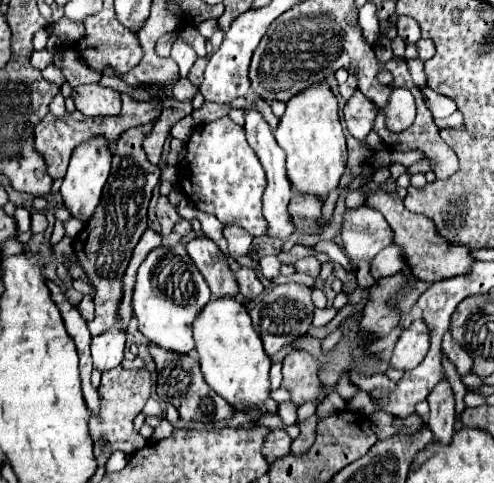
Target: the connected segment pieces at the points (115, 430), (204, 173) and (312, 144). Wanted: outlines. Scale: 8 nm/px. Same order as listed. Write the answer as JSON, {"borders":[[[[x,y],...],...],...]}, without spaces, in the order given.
{"borders":[[[[122,365],[108,369],[102,373],[102,383],[98,393],[100,393],[100,415],[90,419],[90,431],[94,439],[94,457],[98,465],[104,467],[114,451],[124,451],[130,455],[146,445],[146,439],[134,429],[134,419],[144,409],[144,403],[152,393],[150,371],[148,369],[130,371],[124,369]]],[[[230,117],[194,129],[186,143],[184,161],[178,165],[178,183],[196,209],[212,213],[222,223],[240,225],[252,237],[265,235],[268,226],[262,216],[262,196],[266,189],[266,173],[248,145],[244,129]]],[[[326,81],[310,85],[304,93],[286,103],[286,111],[274,131],[278,145],[286,153],[288,179],[298,193],[314,193],[326,197],[338,187],[346,169],[346,137],[338,117],[338,101]]]]}

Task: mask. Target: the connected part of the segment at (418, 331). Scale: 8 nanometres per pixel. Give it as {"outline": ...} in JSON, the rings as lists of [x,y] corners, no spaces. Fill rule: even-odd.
{"outline":[[[416,319],[408,329],[402,331],[400,339],[396,341],[396,347],[390,357],[390,367],[400,371],[414,369],[426,357],[428,345],[430,345],[428,327],[424,325],[422,319]]]}

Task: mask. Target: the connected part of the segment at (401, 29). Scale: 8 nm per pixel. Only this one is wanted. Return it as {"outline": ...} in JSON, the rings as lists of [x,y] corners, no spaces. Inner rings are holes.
{"outline":[[[400,16],[397,21],[398,36],[404,39],[404,43],[416,43],[421,38],[421,31],[418,23],[411,17]]]}

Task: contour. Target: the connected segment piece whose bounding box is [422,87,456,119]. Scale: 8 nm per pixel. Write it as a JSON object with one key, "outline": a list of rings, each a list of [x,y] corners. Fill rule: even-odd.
{"outline":[[[424,87],[422,89],[422,95],[424,95],[424,101],[428,105],[428,109],[432,111],[432,115],[436,119],[444,119],[444,117],[450,117],[454,111],[456,111],[456,103],[436,91],[432,91],[430,87]]]}

